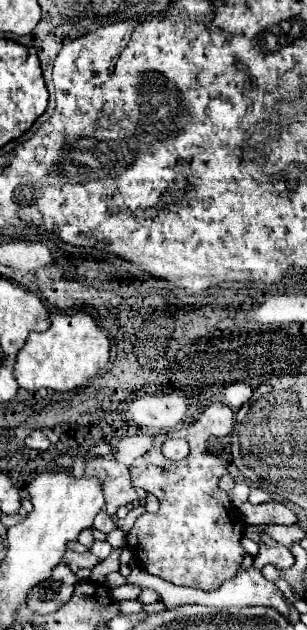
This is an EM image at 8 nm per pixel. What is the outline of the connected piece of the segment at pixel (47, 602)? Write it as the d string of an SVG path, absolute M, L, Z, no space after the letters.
M60 564L60 568L56 568L56 572L52 572L52 576L44 584L38 584L32 590L32 596L28 598L28 608L36 614L56 612L72 598L76 584L78 578L70 570L70 566Z

